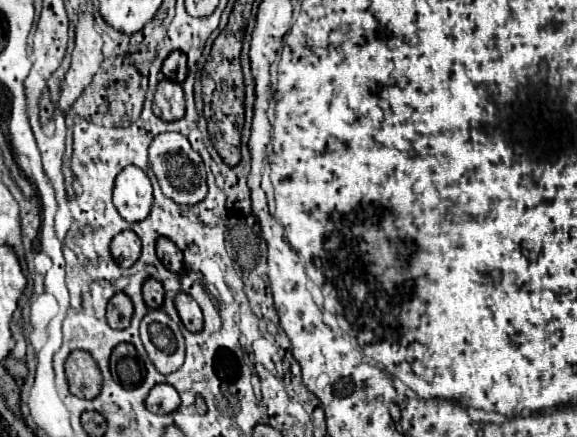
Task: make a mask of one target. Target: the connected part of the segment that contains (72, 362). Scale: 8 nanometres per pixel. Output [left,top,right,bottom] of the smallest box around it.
[65,351,101,399]

